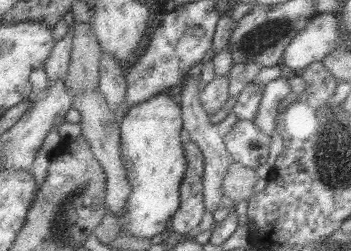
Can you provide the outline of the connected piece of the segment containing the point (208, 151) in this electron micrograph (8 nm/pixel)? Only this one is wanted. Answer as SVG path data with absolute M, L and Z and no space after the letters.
M187 76L182 80L181 90L178 91L179 103L181 109L182 128L184 134L186 134L198 147L203 155L204 160L204 171L202 174L202 195L204 210L207 213L214 213L221 202L221 197L224 196L222 191L222 180L225 176L226 170L228 169L229 163L233 160L230 154L226 151L224 145L224 136L227 131L231 129L231 126L238 120L238 117L234 112L229 111L227 116L213 124L210 121L210 115L204 111L199 100L201 87L193 77Z

